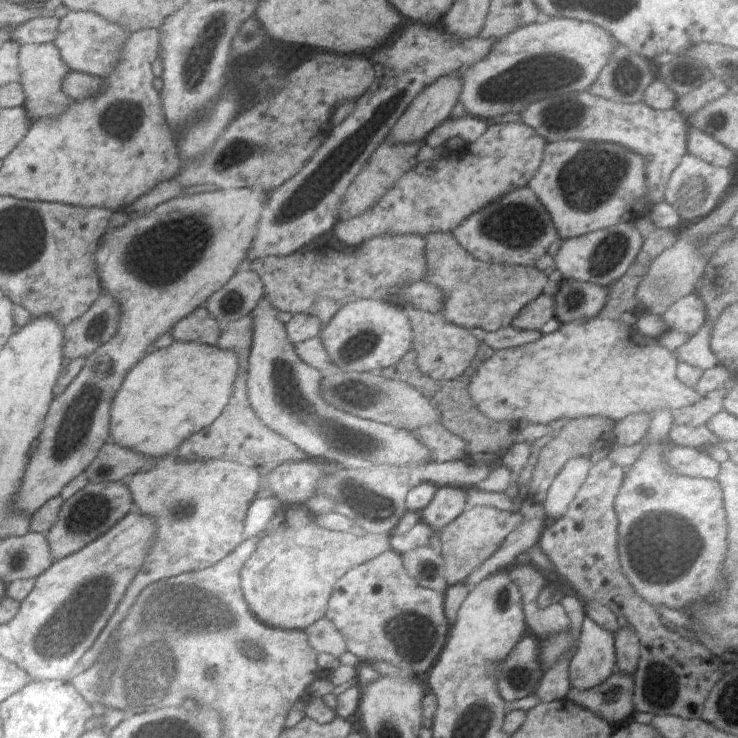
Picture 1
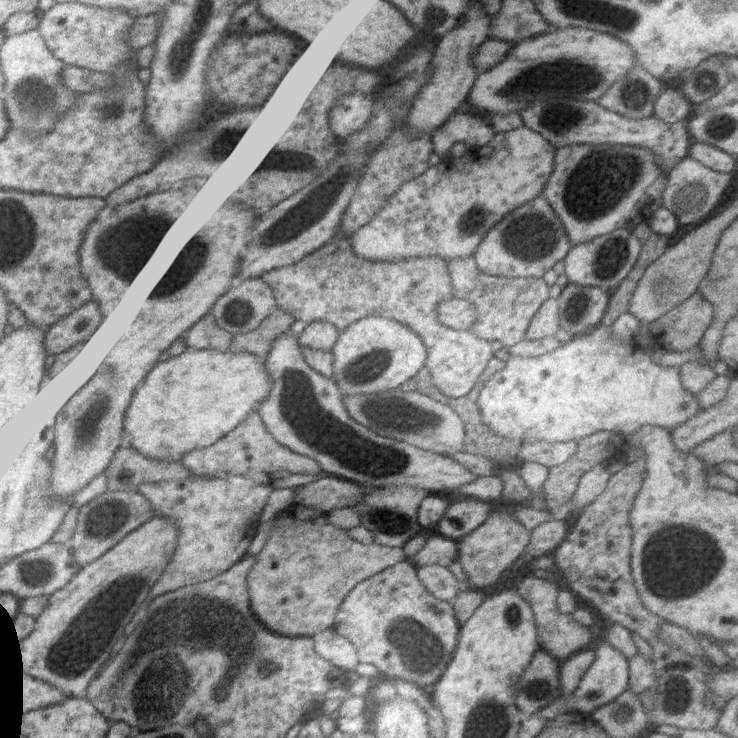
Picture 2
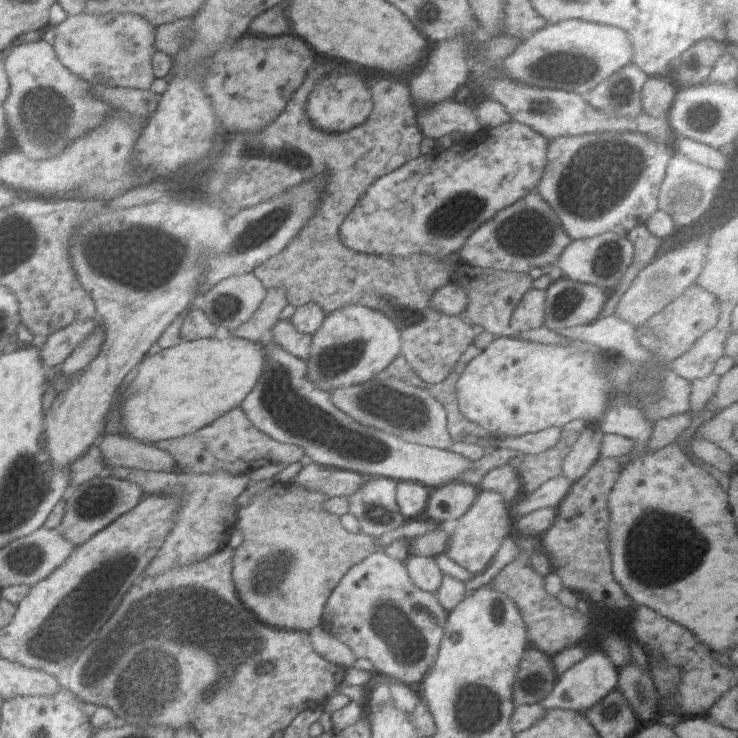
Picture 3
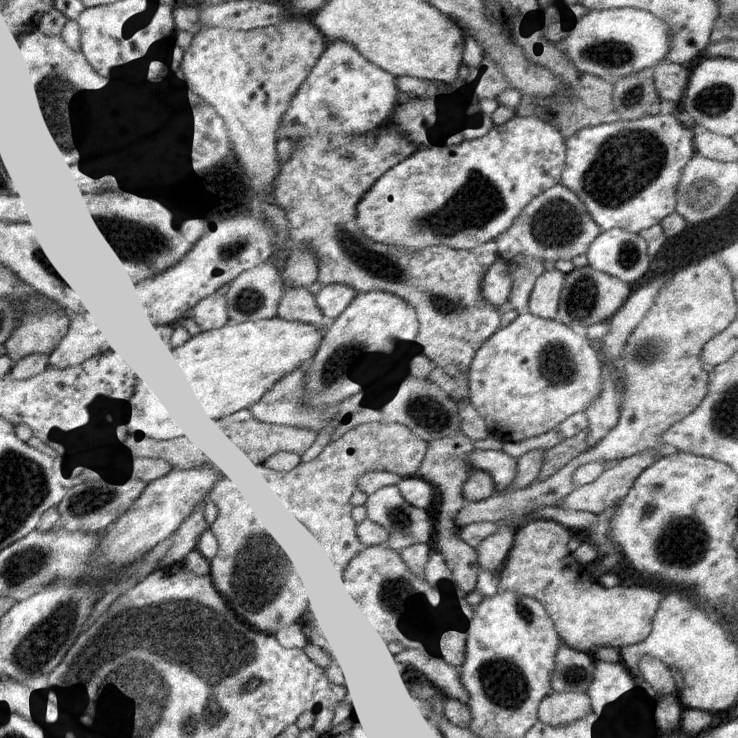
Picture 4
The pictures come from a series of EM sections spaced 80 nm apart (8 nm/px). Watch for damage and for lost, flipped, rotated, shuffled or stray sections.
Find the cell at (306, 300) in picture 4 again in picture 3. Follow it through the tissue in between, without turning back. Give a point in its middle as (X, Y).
(297, 344)

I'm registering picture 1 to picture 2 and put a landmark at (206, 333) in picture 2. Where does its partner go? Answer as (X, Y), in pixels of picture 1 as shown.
(196, 325)

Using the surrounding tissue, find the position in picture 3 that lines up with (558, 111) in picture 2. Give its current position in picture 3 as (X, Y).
(549, 104)

